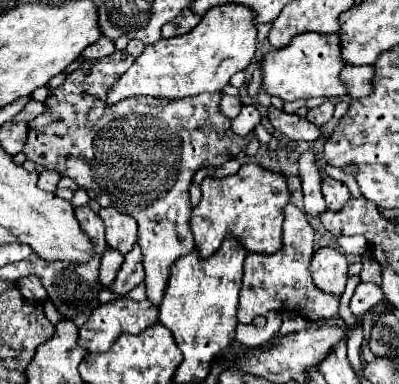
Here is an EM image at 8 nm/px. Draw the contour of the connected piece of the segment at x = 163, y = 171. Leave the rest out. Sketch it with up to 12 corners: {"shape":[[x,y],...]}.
{"shape":[[83,62],[23,154],[137,220],[147,298],[193,250],[189,186],[241,152],[221,94],[105,94]]}

